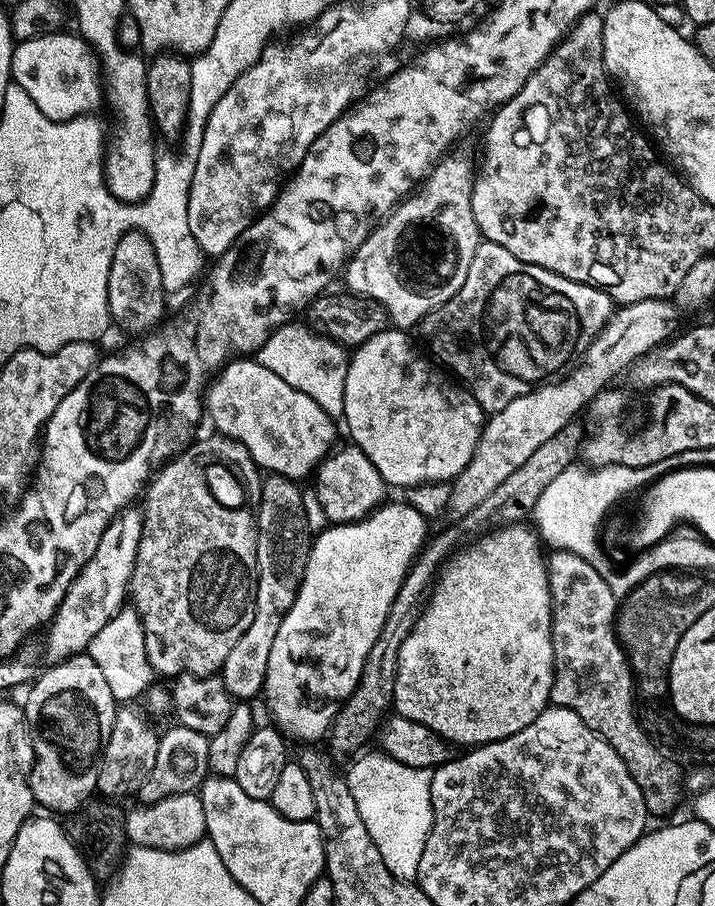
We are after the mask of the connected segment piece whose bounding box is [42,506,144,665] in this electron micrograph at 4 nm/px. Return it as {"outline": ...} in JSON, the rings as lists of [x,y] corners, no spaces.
{"outline":[[[129,506],[116,514],[116,517],[102,530],[102,538],[98,538],[98,548],[90,554],[90,558],[82,570],[70,582],[55,616],[47,625],[48,637],[42,644],[42,656],[48,659],[49,665],[61,664],[71,656],[81,655],[88,643],[125,607],[129,599],[128,583],[134,570],[134,562],[138,554],[138,542],[142,538],[144,514],[139,507]]]}

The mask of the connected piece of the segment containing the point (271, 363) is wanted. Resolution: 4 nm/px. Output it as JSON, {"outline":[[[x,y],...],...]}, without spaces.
{"outline":[[[289,322],[281,324],[273,330],[270,338],[258,353],[258,359],[266,370],[274,370],[282,382],[294,386],[294,390],[302,390],[302,394],[308,394],[326,410],[326,414],[333,418],[343,417],[344,391],[346,390],[346,370],[350,359],[344,345],[313,330],[307,323]]]}

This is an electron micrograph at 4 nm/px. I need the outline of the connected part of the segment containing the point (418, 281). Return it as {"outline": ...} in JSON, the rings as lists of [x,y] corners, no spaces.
{"outline":[[[445,155],[441,158],[432,171],[424,177],[422,183],[407,198],[400,201],[387,216],[381,220],[379,226],[372,231],[370,235],[362,242],[362,246],[358,246],[358,250],[352,253],[347,261],[346,267],[342,272],[342,280],[344,276],[344,284],[349,293],[354,296],[361,297],[366,300],[373,300],[375,304],[380,304],[388,314],[388,319],[395,327],[401,330],[412,330],[412,327],[419,322],[420,319],[427,317],[429,314],[441,308],[447,300],[454,294],[458,294],[458,290],[462,286],[462,282],[466,282],[466,270],[470,270],[470,258],[474,258],[474,250],[478,250],[478,246],[482,242],[480,228],[474,222],[474,212],[472,210],[472,177],[474,175],[474,164],[467,160],[464,156]]]}

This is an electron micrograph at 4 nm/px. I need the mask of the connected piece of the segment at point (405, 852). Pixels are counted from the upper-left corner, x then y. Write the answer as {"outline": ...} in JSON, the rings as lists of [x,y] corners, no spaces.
{"outline":[[[379,750],[362,755],[357,755],[352,769],[347,769],[348,789],[354,794],[358,814],[362,814],[374,846],[378,846],[378,854],[382,854],[382,862],[386,862],[386,870],[390,870],[394,878],[411,881],[418,870],[420,850],[426,846],[430,827],[429,769],[406,768]]]}

